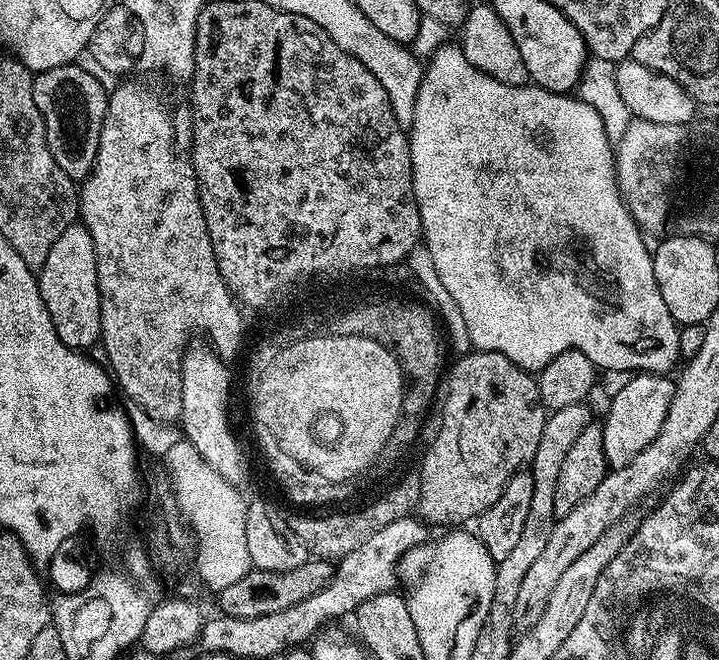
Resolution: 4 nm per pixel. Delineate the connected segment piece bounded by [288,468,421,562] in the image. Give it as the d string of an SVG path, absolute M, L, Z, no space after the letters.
M412 468L412 471L405 471L401 478L391 485L380 498L366 505L359 511L348 514L330 514L312 518L310 516L289 517L288 525L294 531L295 536L304 546L306 546L309 555L315 557L320 552L319 561L338 562L346 554L350 554L355 547L360 546L370 538L372 528L378 529L389 525L390 522L397 521L398 518L411 515L418 507L421 498L421 474L419 469Z

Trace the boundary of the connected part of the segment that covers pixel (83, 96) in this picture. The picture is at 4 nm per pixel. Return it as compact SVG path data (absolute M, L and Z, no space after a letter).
M74 62L35 73L32 89L34 106L38 106L44 119L46 142L50 146L50 154L54 154L54 162L66 170L70 179L77 182L87 180L98 158L98 138L108 113L108 92L97 78Z

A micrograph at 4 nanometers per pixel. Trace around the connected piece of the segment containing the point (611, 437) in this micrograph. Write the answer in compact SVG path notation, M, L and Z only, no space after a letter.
M641 372L627 377L628 380L612 396L608 404L608 413L602 419L602 450L606 454L609 469L625 468L658 438L662 430L662 422L666 422L666 414L670 410L670 402L674 398L675 383L664 374Z

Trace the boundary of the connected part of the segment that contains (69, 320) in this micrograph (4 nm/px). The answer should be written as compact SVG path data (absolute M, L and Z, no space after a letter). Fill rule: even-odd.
M77 222L71 224L66 230L62 230L58 242L54 242L54 247L50 249L46 262L40 267L38 283L42 302L58 330L58 338L62 338L62 342L67 348L88 350L92 343L100 340L100 291L98 290L96 251L88 229L84 227L83 223Z

